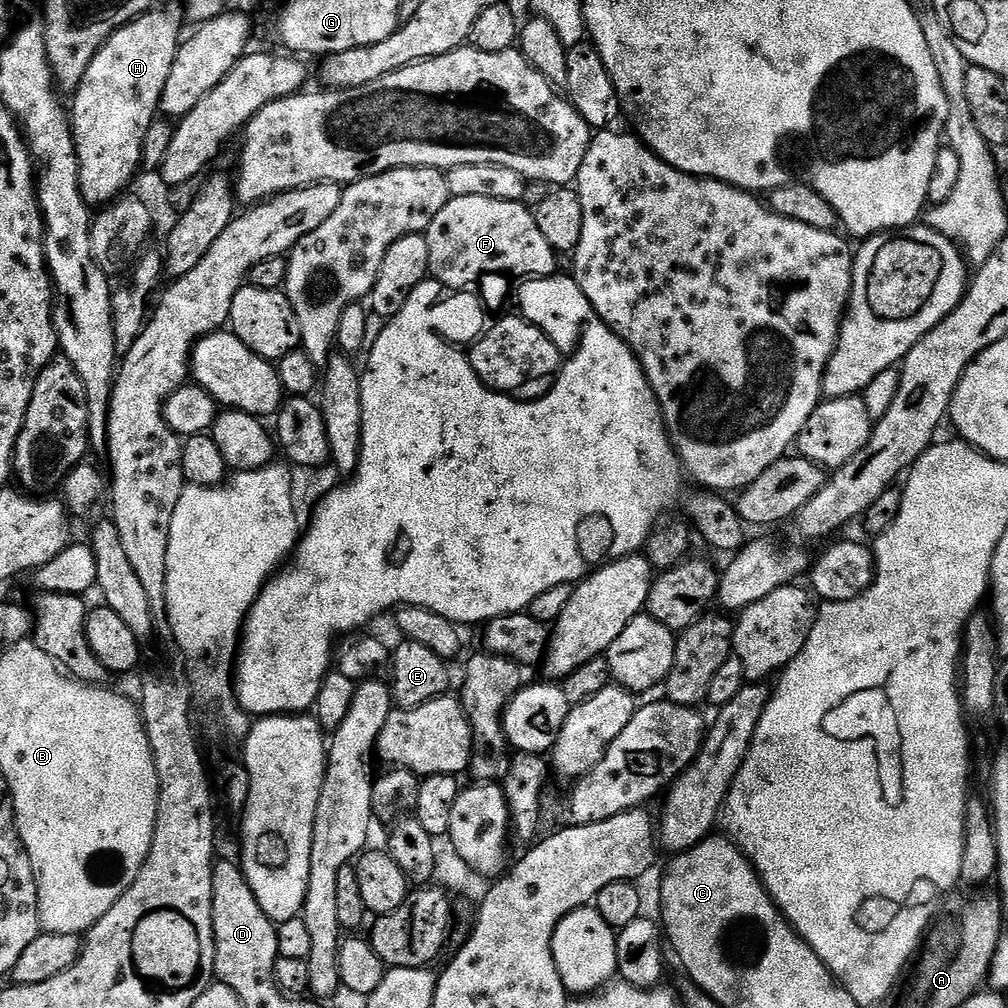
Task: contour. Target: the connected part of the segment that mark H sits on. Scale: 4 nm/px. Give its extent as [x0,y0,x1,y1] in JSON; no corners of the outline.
[70,13,182,205]

